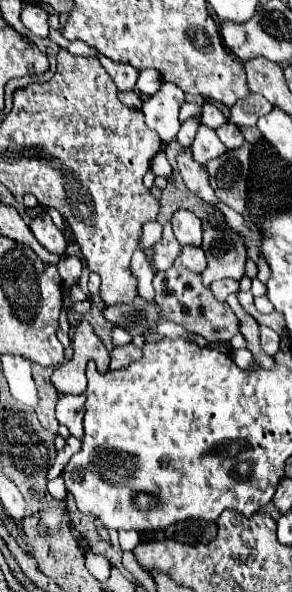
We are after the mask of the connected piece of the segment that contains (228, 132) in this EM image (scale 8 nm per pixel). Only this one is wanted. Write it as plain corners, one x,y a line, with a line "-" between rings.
232,123
222,125
222,127
220,127
216,133
218,133
218,137
222,139
222,143
224,143
228,149
242,147
242,143
244,143
244,137
242,137
240,129
238,129
236,125
232,125

